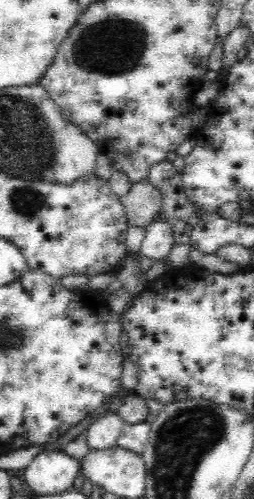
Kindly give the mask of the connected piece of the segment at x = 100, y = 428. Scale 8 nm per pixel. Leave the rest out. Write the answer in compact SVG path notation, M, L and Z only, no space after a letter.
M107 411L85 430L88 446L90 449L113 447L125 424L117 411Z

